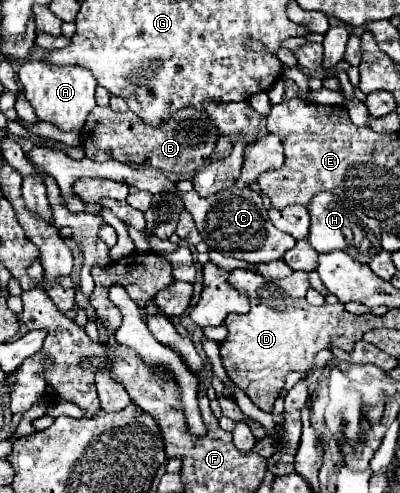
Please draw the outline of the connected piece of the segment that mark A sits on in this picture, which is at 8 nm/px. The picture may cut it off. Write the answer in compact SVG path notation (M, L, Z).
M34 48L32 60L28 60L26 64L20 66L18 80L22 84L24 96L34 106L38 120L50 122L64 132L70 132L70 130L80 132L84 128L86 116L96 106L94 90L96 90L98 84L96 84L92 72L88 68L82 68L82 66L54 66L54 64L48 64L46 60L42 60L44 54L46 54L44 48Z

